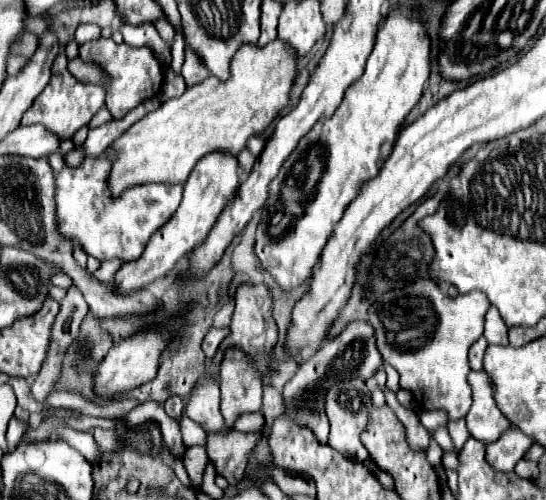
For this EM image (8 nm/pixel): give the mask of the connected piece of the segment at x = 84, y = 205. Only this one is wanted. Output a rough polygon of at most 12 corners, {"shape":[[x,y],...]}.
{"shape":[[110,160],[56,178],[60,232],[98,260],[140,258],[182,184],[118,198]]}

